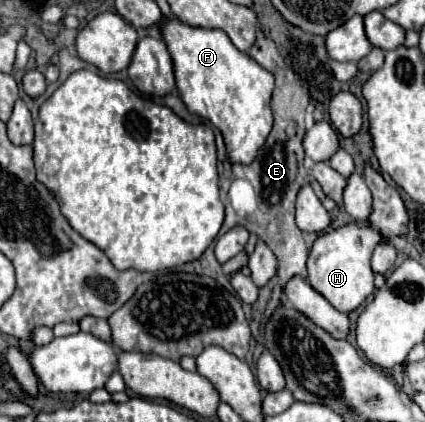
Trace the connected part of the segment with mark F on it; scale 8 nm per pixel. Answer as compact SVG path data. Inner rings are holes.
M164 19L164 41L174 61L174 75L180 97L190 113L204 117L220 129L226 145L228 163L252 163L258 147L266 143L274 115L270 97L274 91L274 75L260 67L250 55L240 53L228 35L220 29L202 29Z

